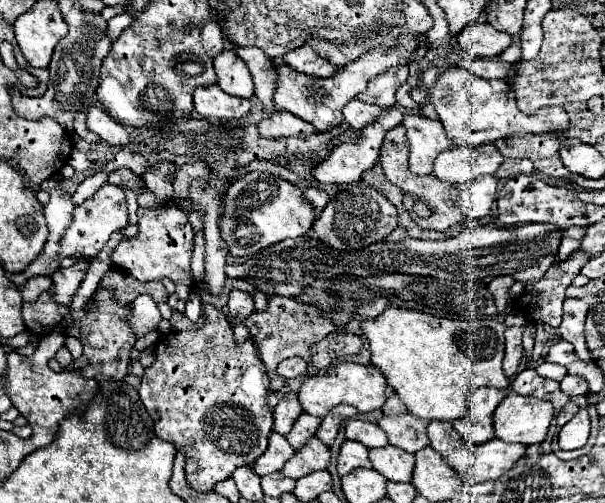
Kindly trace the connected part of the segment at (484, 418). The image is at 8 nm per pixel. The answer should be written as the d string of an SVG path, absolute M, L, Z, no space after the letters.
M474 390L470 394L470 412L454 422L454 430L462 436L466 446L474 450L476 446L494 438L492 414L496 406L506 398L506 390Z

